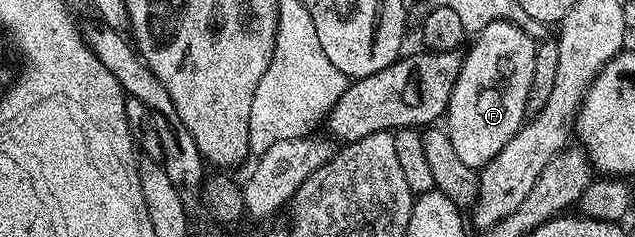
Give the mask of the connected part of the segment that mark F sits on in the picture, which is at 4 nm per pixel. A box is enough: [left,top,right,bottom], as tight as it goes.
[447,20,537,169]

